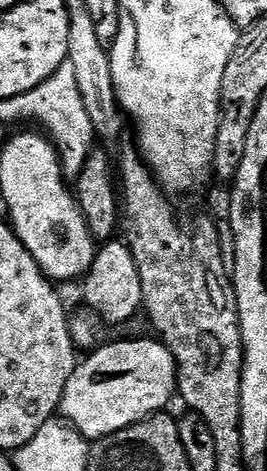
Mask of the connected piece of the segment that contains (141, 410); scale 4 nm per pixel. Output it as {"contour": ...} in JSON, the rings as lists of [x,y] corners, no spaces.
{"contour":[[[160,339],[152,340],[113,341],[110,345],[102,344],[92,350],[86,356],[89,358],[86,361],[84,358],[75,367],[71,379],[67,379],[59,413],[86,441],[90,443],[98,441],[115,431],[123,431],[135,423],[145,421],[154,413],[170,408],[169,400],[177,393],[177,364],[168,347]]]}

